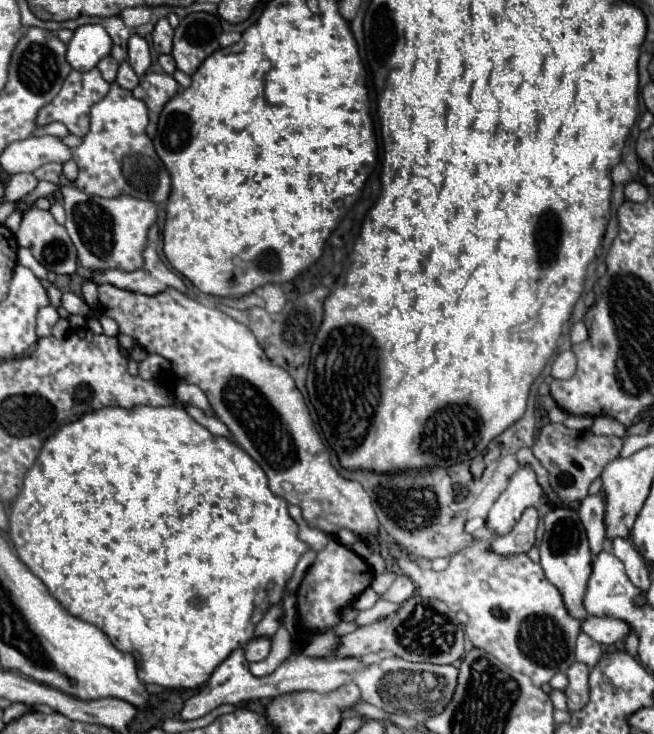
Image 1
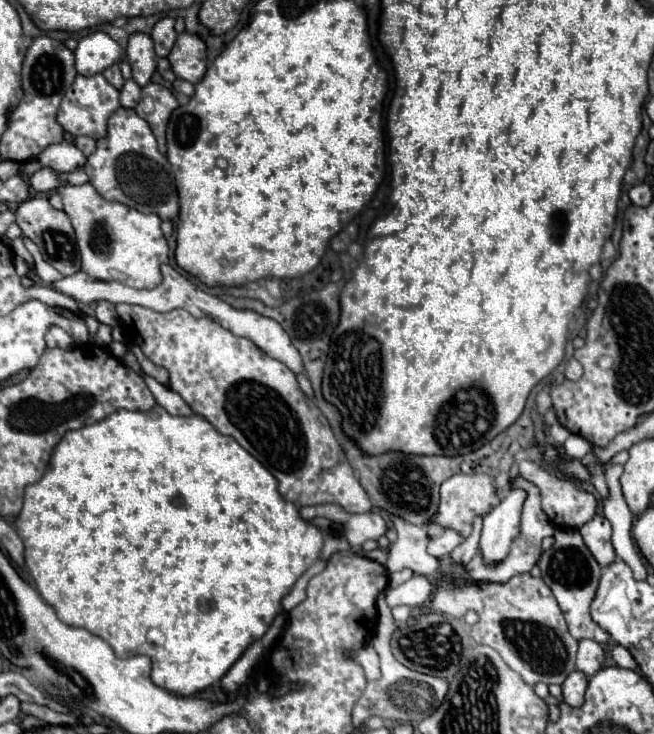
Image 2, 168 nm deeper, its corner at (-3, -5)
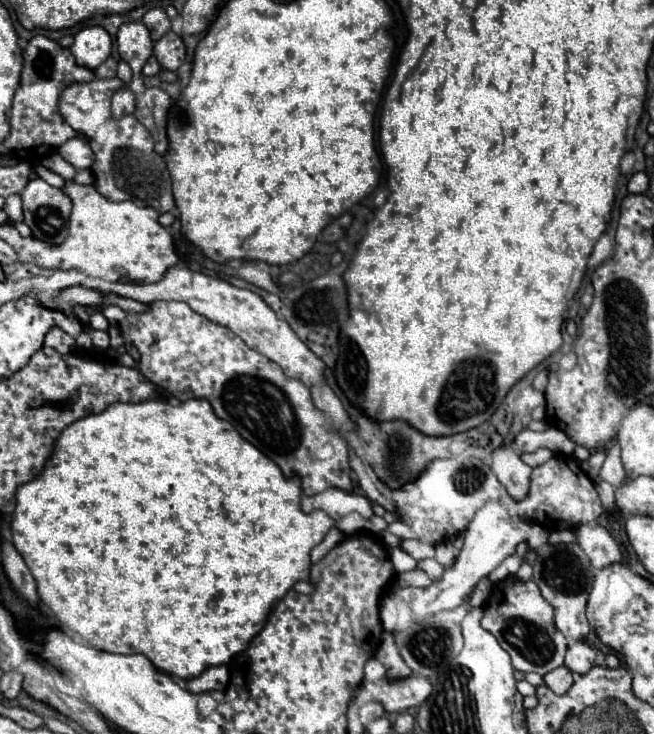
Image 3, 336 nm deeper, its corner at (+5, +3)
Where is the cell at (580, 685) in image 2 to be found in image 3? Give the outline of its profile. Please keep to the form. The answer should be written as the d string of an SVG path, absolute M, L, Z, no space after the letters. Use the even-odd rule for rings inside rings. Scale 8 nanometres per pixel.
M566 665L550 671L550 673L544 677L544 681L546 681L546 687L550 687L556 695L564 695L564 693L572 687L572 683L574 683L572 671L570 671Z

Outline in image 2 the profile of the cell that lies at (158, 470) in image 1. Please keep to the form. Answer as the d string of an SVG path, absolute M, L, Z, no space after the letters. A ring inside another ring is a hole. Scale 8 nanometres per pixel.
M160 405L144 413L118 409L102 421L76 431L68 431L56 445L44 477L38 483L26 487L24 507L16 519L16 529L20 539L24 541L24 559L36 583L36 589L40 591L44 601L56 609L56 615L66 625L84 627L90 633L106 639L118 657L126 657L126 653L140 653L150 657L154 685L182 697L196 695L206 687L218 683L220 677L232 667L232 663L246 651L246 647L266 633L272 619L282 611L282 597L316 561L316 553L320 555L324 539L324 535L314 525L300 517L298 509L292 503L280 497L278 481L272 477L272 473L246 449L242 449L232 437L218 433L200 415L174 417ZM152 627L160 629L166 635L166 641L146 637L148 629Z

